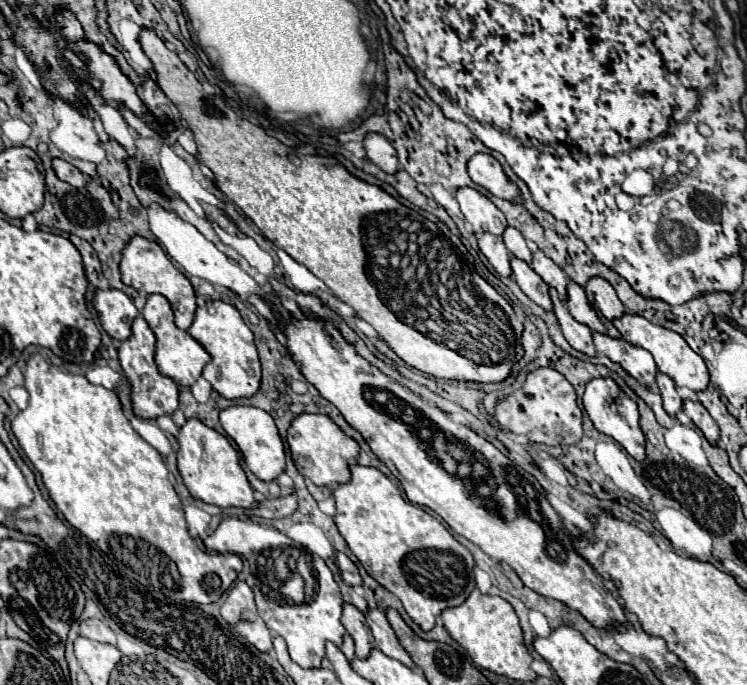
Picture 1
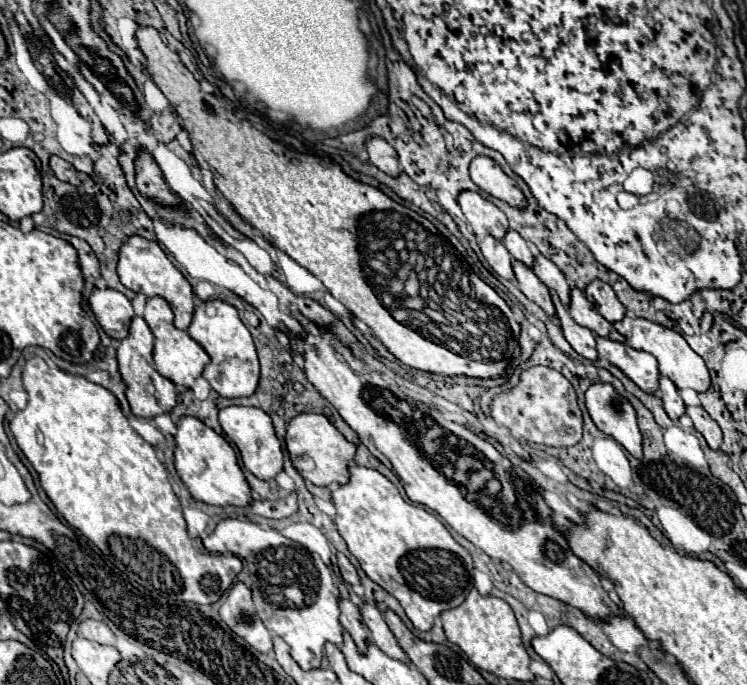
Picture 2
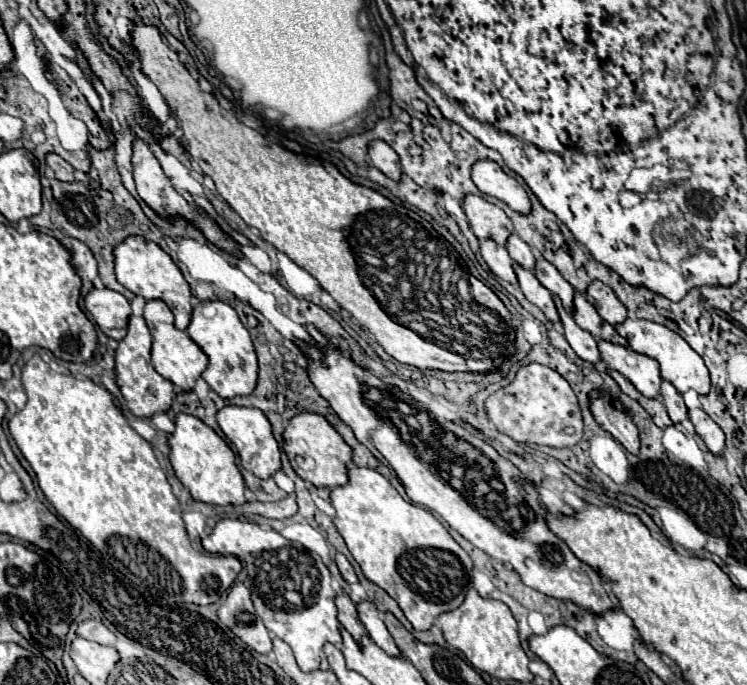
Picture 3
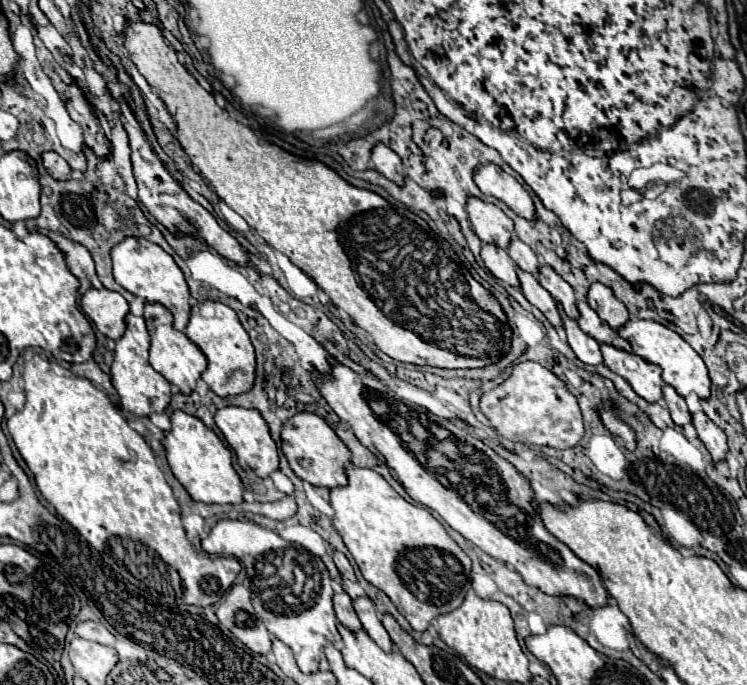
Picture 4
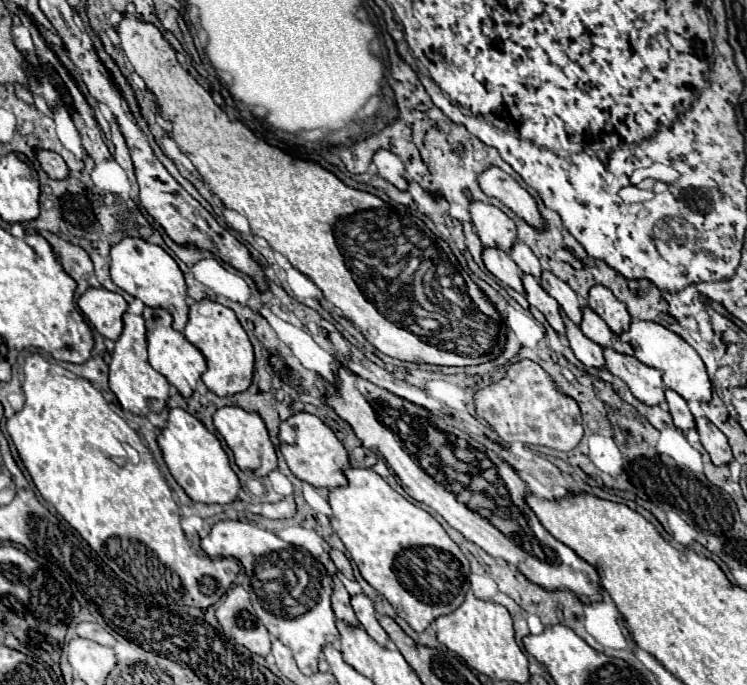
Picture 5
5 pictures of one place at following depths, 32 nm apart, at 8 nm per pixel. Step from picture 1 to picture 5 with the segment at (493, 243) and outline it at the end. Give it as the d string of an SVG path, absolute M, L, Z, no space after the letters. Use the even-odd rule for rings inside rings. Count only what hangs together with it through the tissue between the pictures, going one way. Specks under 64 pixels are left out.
M484 248L482 260L484 260L484 266L486 266L498 280L502 280L504 284L508 284L508 286L514 288L516 292L524 294L518 266L514 264L514 260L510 260L510 256L508 256L506 252L502 252L502 250L498 250L498 248Z

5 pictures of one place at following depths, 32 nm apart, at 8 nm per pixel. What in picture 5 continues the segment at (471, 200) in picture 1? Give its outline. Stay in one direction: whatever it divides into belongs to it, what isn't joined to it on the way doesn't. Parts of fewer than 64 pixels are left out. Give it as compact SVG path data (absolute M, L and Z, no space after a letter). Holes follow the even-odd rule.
M474 202L470 204L468 212L484 246L500 248L506 252L512 248L516 242L516 226L500 208L486 202Z

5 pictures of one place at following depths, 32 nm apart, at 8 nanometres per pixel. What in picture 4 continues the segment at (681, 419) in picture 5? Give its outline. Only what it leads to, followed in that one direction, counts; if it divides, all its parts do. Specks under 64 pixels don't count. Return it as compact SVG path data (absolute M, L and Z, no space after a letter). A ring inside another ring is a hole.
M664 384L662 394L664 394L666 406L668 406L668 412L670 412L672 420L674 420L674 424L684 426L686 422L690 422L690 412L688 412L688 408L686 408L684 398L682 398L674 388L670 388L670 384Z

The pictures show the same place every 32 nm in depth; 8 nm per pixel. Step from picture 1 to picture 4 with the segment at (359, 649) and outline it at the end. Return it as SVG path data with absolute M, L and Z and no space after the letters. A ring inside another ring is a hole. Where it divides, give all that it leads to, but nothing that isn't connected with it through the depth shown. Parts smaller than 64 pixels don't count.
M338 590L334 594L334 610L336 610L336 618L350 630L350 632L362 632L362 624L358 624L358 616L354 612L354 604L352 598L344 592Z

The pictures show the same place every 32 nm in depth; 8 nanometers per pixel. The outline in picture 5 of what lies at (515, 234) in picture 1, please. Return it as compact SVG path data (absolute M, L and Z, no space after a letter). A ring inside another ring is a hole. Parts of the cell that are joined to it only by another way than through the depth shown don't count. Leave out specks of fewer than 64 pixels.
M516 242L514 248L510 248L510 258L518 264L518 268L524 272L524 274L532 274L534 278L540 278L540 260L534 256L534 252L522 244L522 242Z

